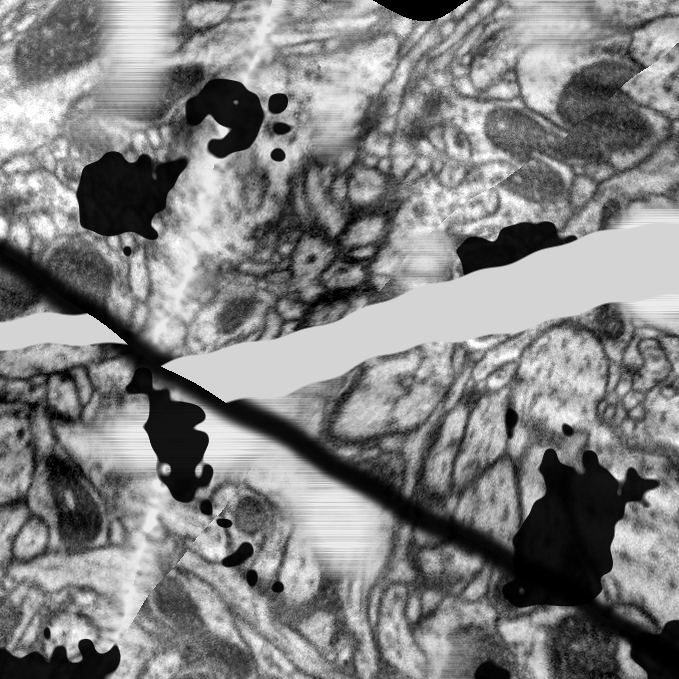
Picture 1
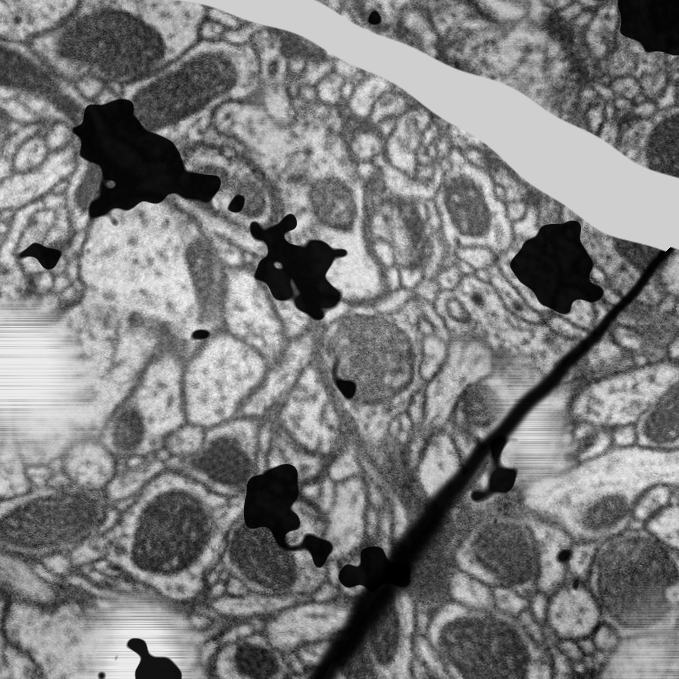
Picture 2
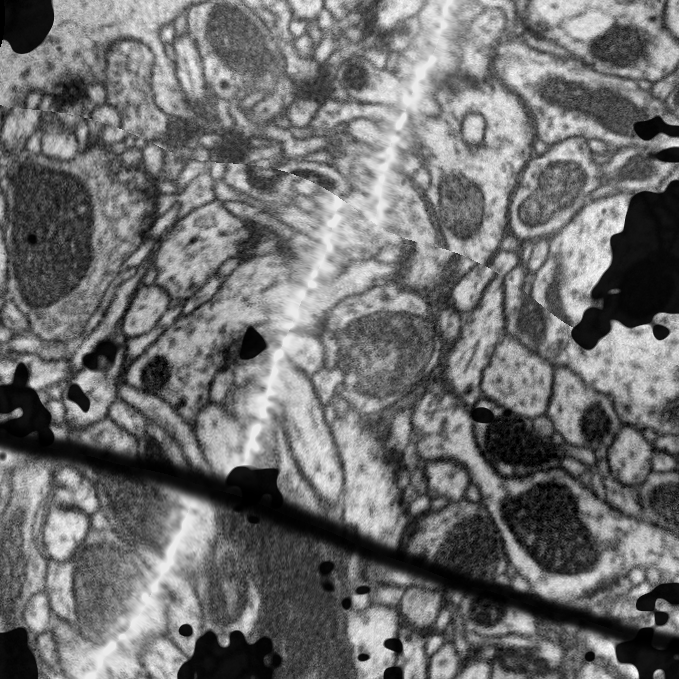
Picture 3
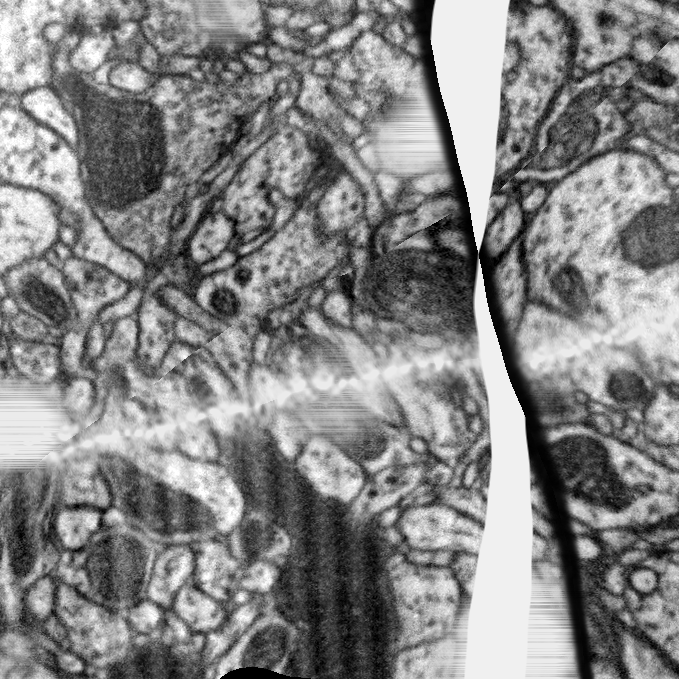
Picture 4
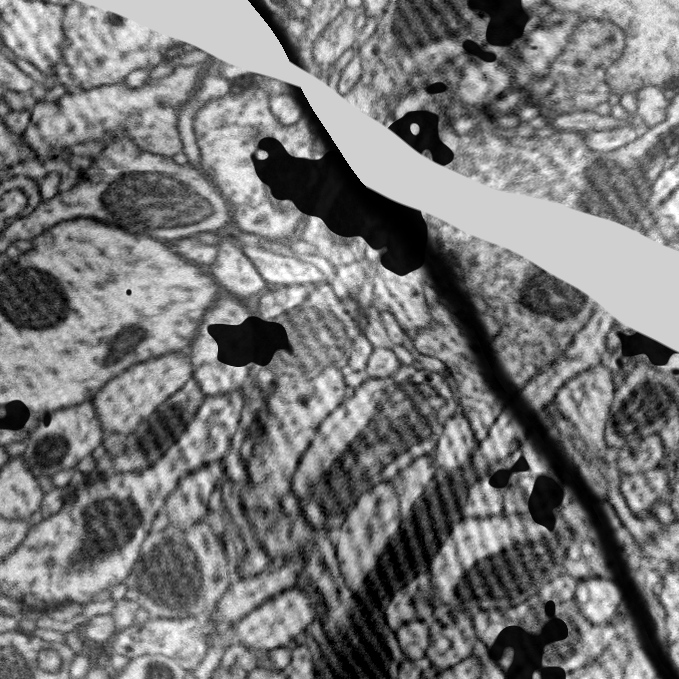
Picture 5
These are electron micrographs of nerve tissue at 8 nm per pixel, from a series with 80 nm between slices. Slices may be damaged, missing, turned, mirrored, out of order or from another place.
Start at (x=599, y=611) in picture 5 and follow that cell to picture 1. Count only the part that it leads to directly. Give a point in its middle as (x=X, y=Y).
(x=66, y=635)

